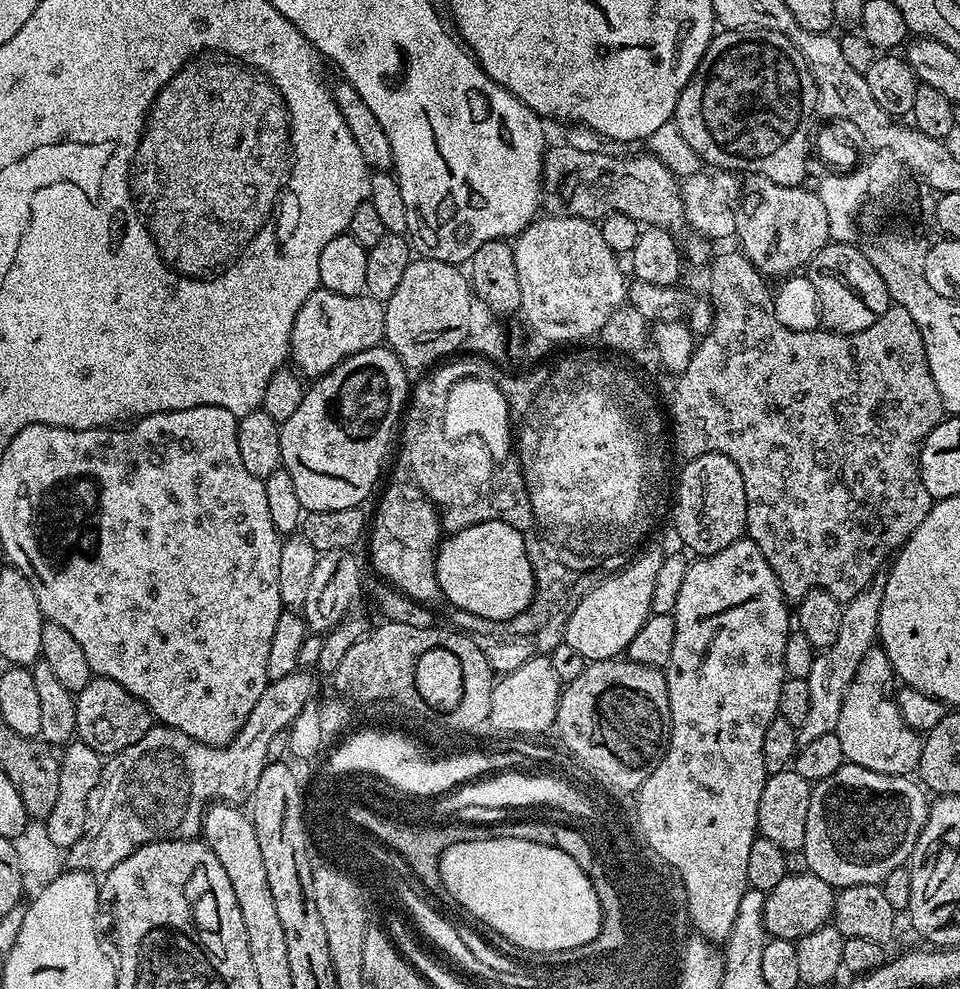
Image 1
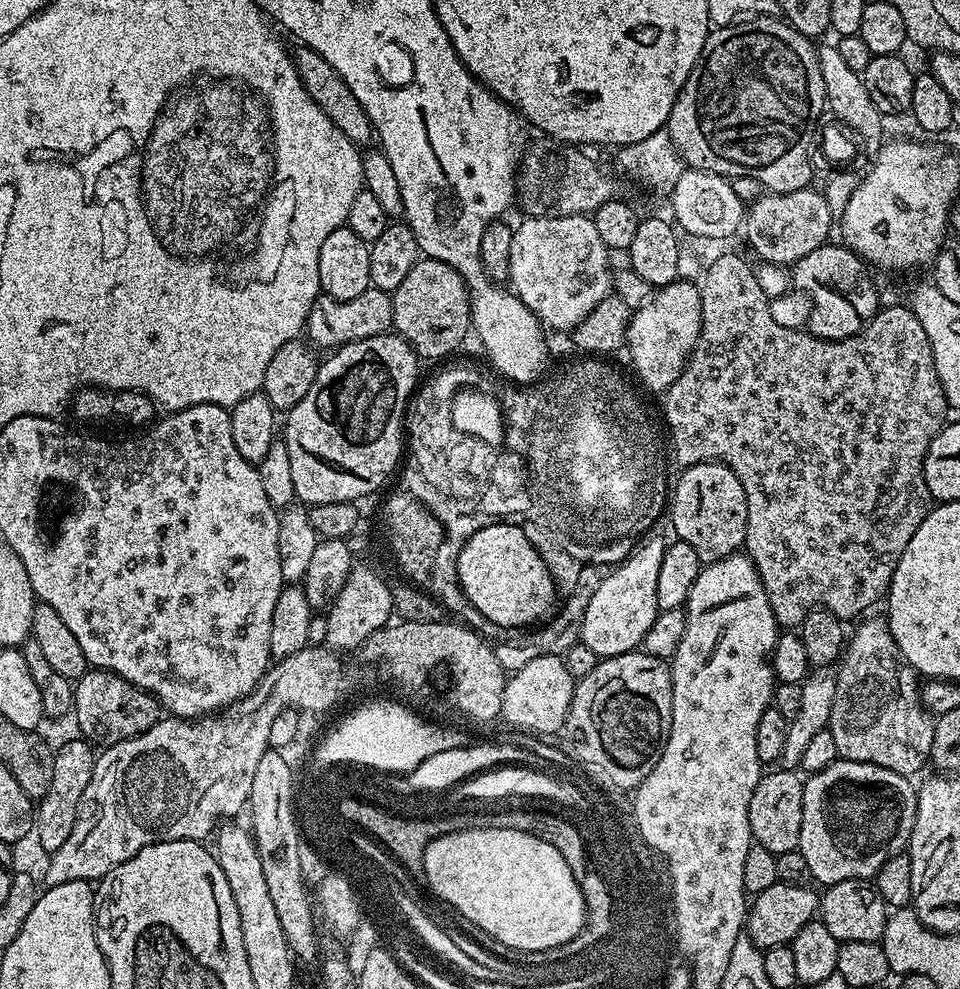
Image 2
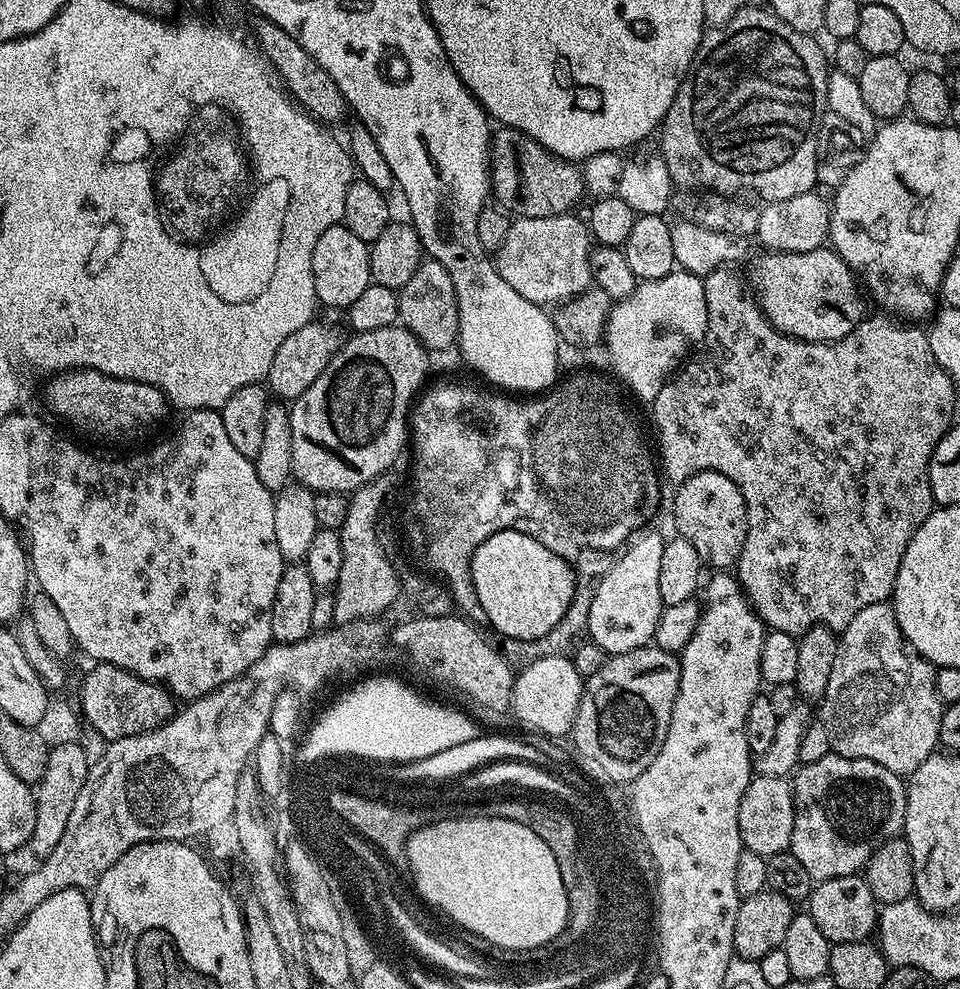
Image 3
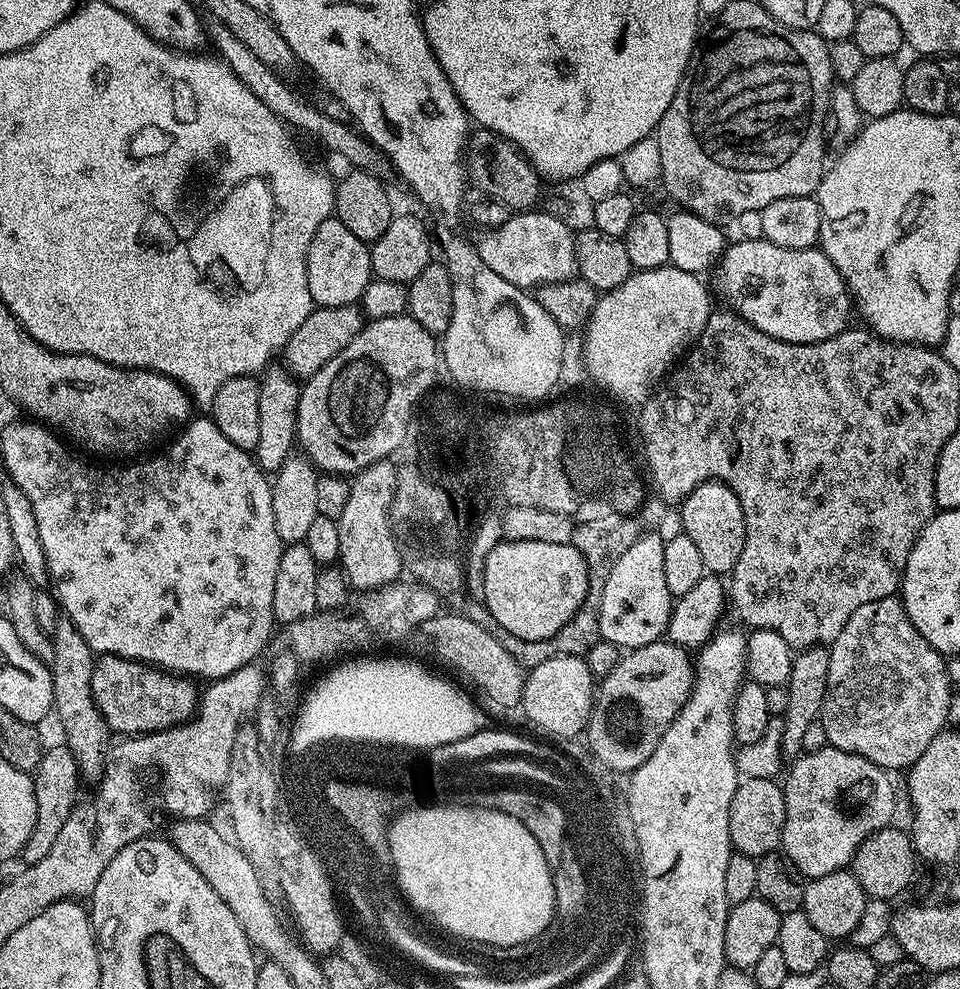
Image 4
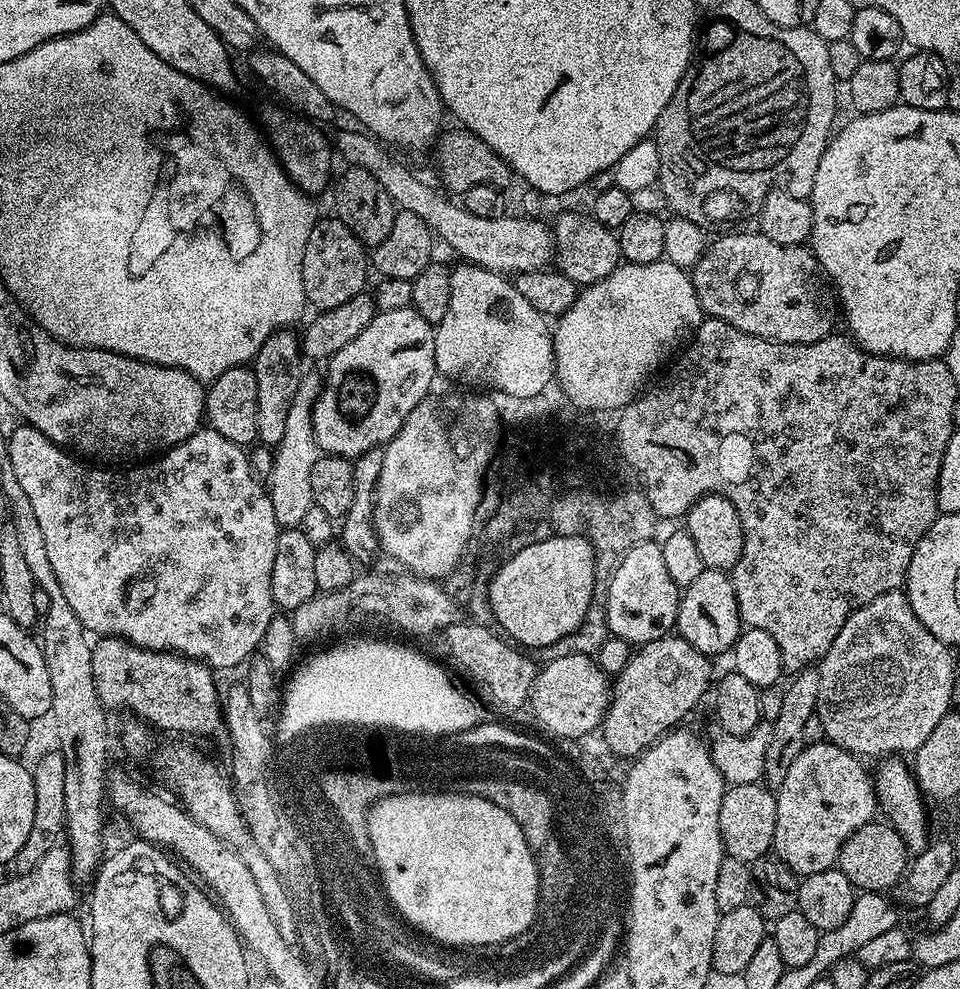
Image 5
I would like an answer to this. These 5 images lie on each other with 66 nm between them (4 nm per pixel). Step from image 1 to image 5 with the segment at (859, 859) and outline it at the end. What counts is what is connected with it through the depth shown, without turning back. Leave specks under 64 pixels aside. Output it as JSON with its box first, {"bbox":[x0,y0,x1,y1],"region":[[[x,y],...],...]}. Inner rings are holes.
{"bbox":[771,742,878,877],"region":[[[831,742],[809,743],[800,751],[798,758],[790,762],[790,770],[786,770],[786,778],[782,778],[782,786],[774,792],[776,817],[771,851],[797,877],[818,874],[833,867],[842,842],[846,842],[846,838],[854,830],[873,823],[875,816],[872,815],[877,815],[878,812],[876,793],[870,772],[860,764],[863,764],[861,757],[854,756]]]}

